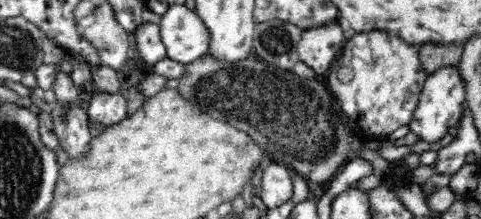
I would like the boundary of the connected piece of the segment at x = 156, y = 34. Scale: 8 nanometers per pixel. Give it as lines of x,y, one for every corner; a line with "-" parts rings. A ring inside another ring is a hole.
142,22
132,32
136,40
137,54
147,63
147,66
167,57
166,47
160,39
160,29
157,24

